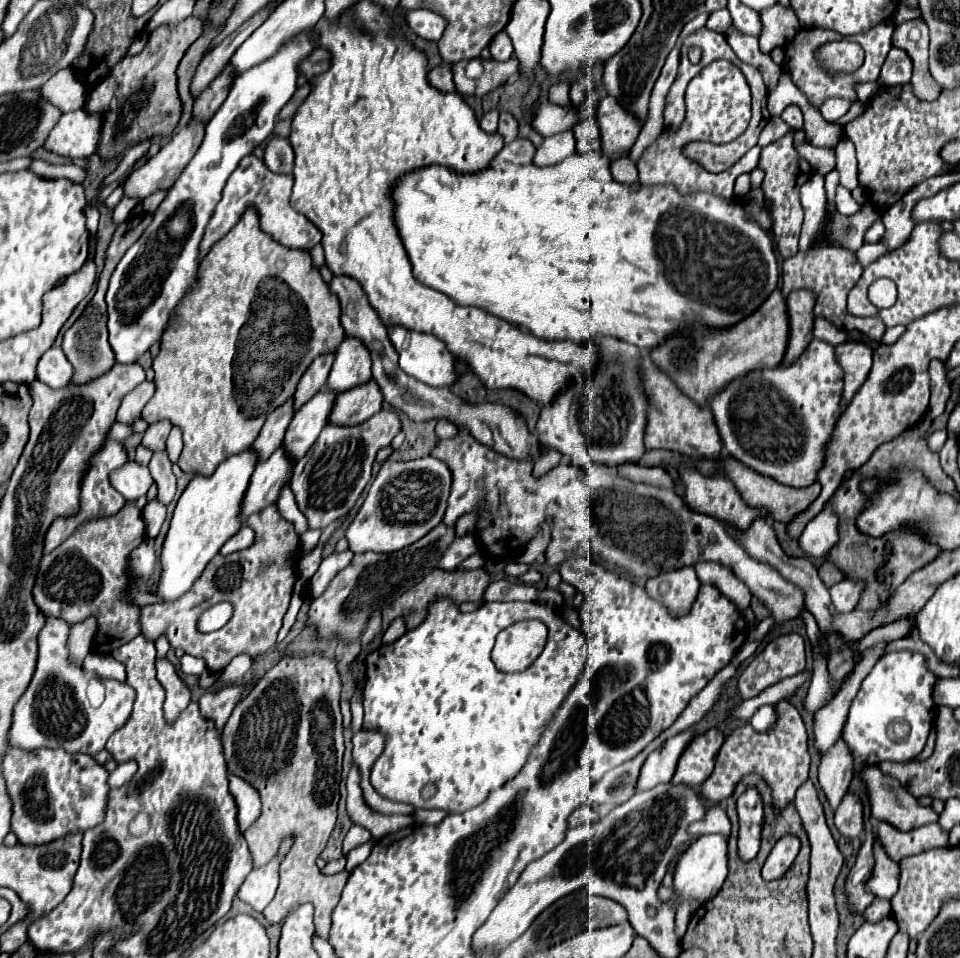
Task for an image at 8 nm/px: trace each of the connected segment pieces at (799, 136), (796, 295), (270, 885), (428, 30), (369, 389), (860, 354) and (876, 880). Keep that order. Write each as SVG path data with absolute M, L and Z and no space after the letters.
M795 130L795 148L801 158L805 158L815 172L831 172L835 168L835 150L827 148L813 148L809 142L805 142L805 132Z
M795 290L787 296L789 308L789 324L791 324L791 338L783 358L783 366L789 366L813 340L813 308L815 308L815 294L811 290Z
M285 838L279 846L279 852L275 854L273 860L269 860L265 866L259 866L259 868L253 868L247 878L243 880L237 896L247 902L253 910L257 912L263 912L265 906L273 900L275 896L275 890L277 890L277 884L279 884L279 864L283 862L285 854L289 852L291 848L291 838Z
M409 10L407 20L409 20L409 28L417 36L421 36L423 40L429 40L429 42L439 42L447 28L447 22L431 10Z
M369 380L363 386L345 390L337 394L333 412L329 416L331 424L361 424L381 410L383 394L375 380Z
M848 340L835 348L837 360L845 372L845 394L843 408L851 402L857 388L865 382L873 363L873 350L862 342Z
M875 842L875 870L873 878L867 882L867 888L877 896L891 900L899 890L899 864L891 862L891 858L885 858L885 850L879 842Z

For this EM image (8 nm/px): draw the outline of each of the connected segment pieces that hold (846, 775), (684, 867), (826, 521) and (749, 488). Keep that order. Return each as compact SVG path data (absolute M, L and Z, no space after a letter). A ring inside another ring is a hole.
M839 738L831 746L831 750L827 750L823 754L821 766L819 766L819 784L833 808L839 806L843 794L849 788L853 774L855 774L853 756L851 756L847 744L843 742L843 738Z
M723 834L701 836L677 862L677 870L673 876L675 902L669 902L669 904L677 908L679 902L685 898L705 902L719 892L725 878L727 878L727 838Z
M825 504L821 514L807 522L801 538L801 548L807 556L825 558L839 542L839 518L833 504Z
M727 458L723 464L713 464L711 460L701 460L701 462L699 462L699 470L701 470L703 474L715 472L719 466L721 466L721 470L725 472L725 476L731 478L731 480L735 482L739 494L743 496L743 500L745 500L749 506L767 508L773 520L779 520L779 522L785 522L785 524L791 522L797 514L805 512L805 510L817 500L817 497L821 492L819 482L815 482L813 486L807 486L805 490L793 490L793 488L787 488L787 486L783 486L783 484L777 484L775 480L771 480L771 478L767 478L767 476L755 474L751 468L743 466L741 462L735 462L733 458Z

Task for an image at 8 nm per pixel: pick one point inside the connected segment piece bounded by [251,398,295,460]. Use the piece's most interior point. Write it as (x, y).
(270, 438)

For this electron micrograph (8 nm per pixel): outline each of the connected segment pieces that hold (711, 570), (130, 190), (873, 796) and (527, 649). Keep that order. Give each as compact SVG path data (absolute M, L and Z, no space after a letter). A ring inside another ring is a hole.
M698 562L694 565L697 577L701 584L711 584L721 590L731 602L739 608L745 610L751 604L751 592L749 588L733 574L726 566L714 562Z
M191 120L185 128L181 128L177 134L171 136L171 140L159 150L159 154L155 154L143 168L139 168L137 172L133 172L125 184L125 196L131 198L145 198L157 190L167 190L169 186L175 184L175 180L179 178L179 174L185 170L185 166L191 162L191 158L195 156L195 152L199 150L203 136L205 136L205 126L207 122L199 122L199 120Z
M865 766L861 778L867 784L875 820L907 832L939 818L933 808L921 806L915 796L911 796L895 778L885 776L877 766Z
M521 620L505 628L495 642L491 660L505 674L527 670L545 646L548 629L541 620Z

